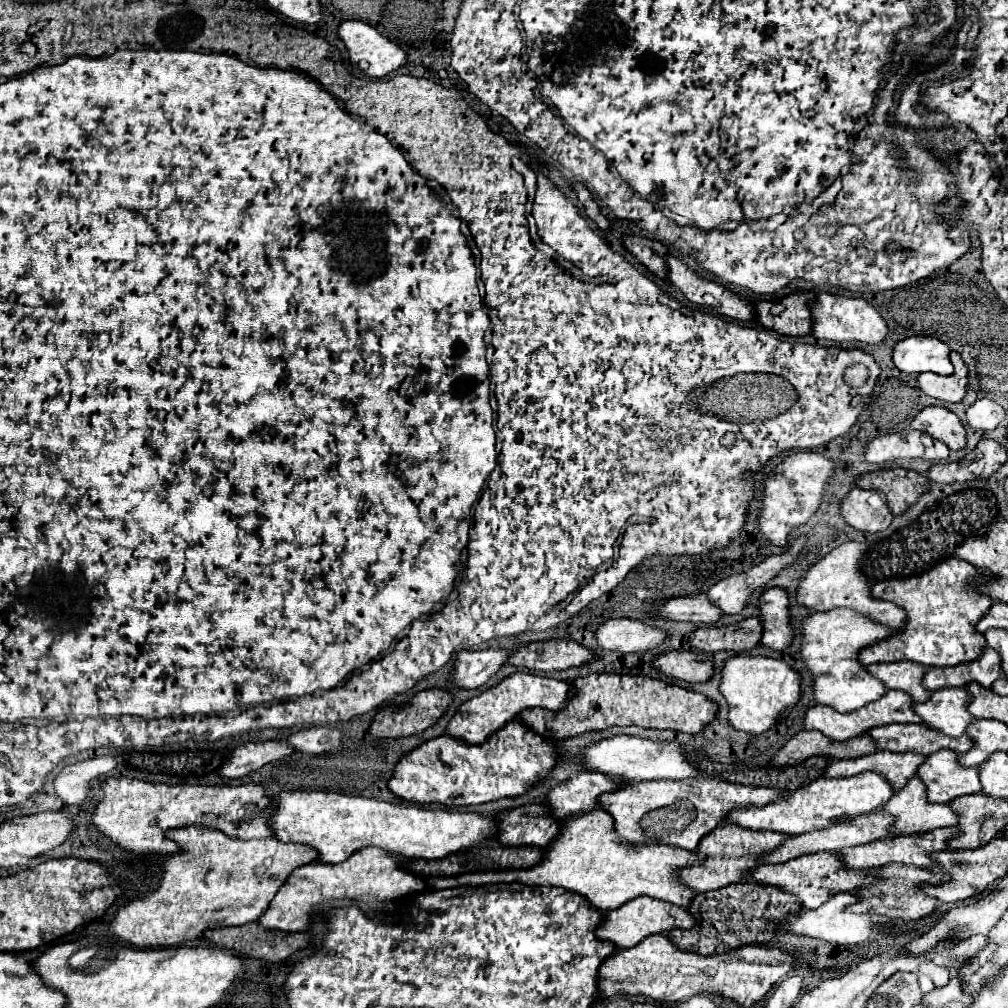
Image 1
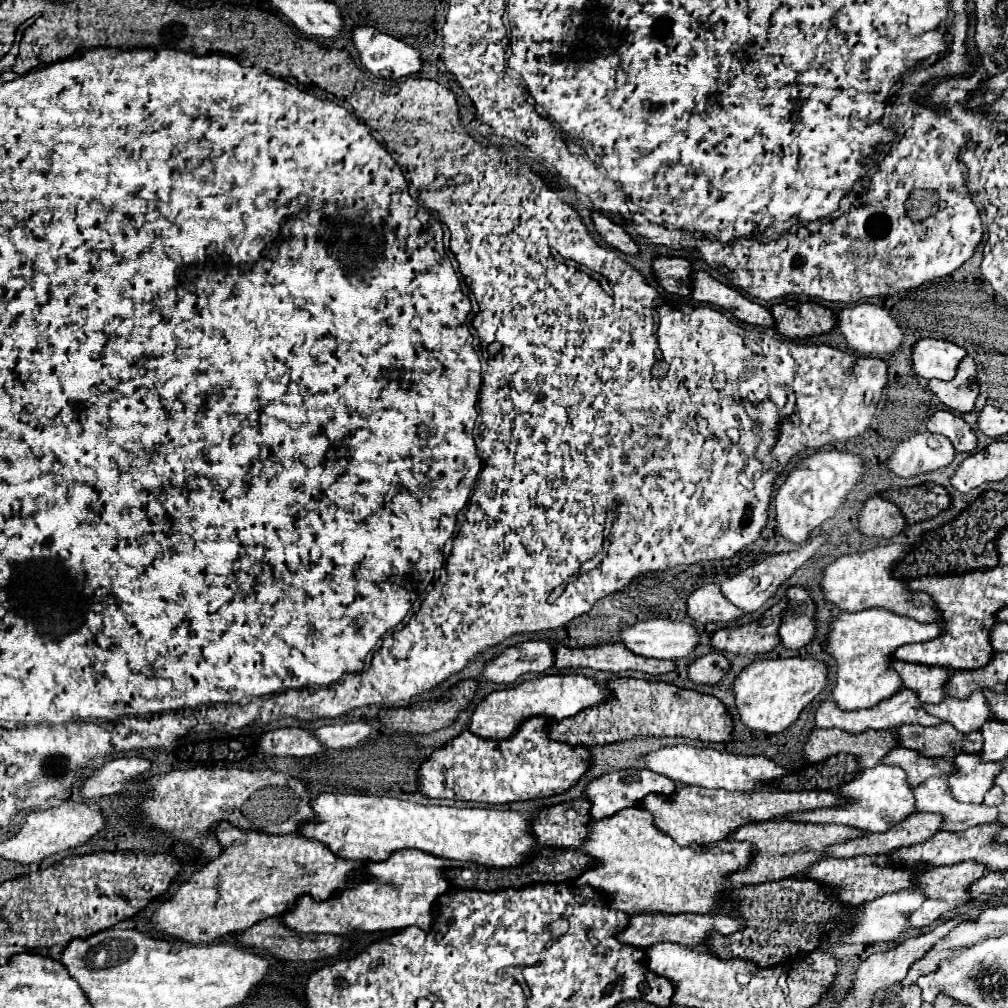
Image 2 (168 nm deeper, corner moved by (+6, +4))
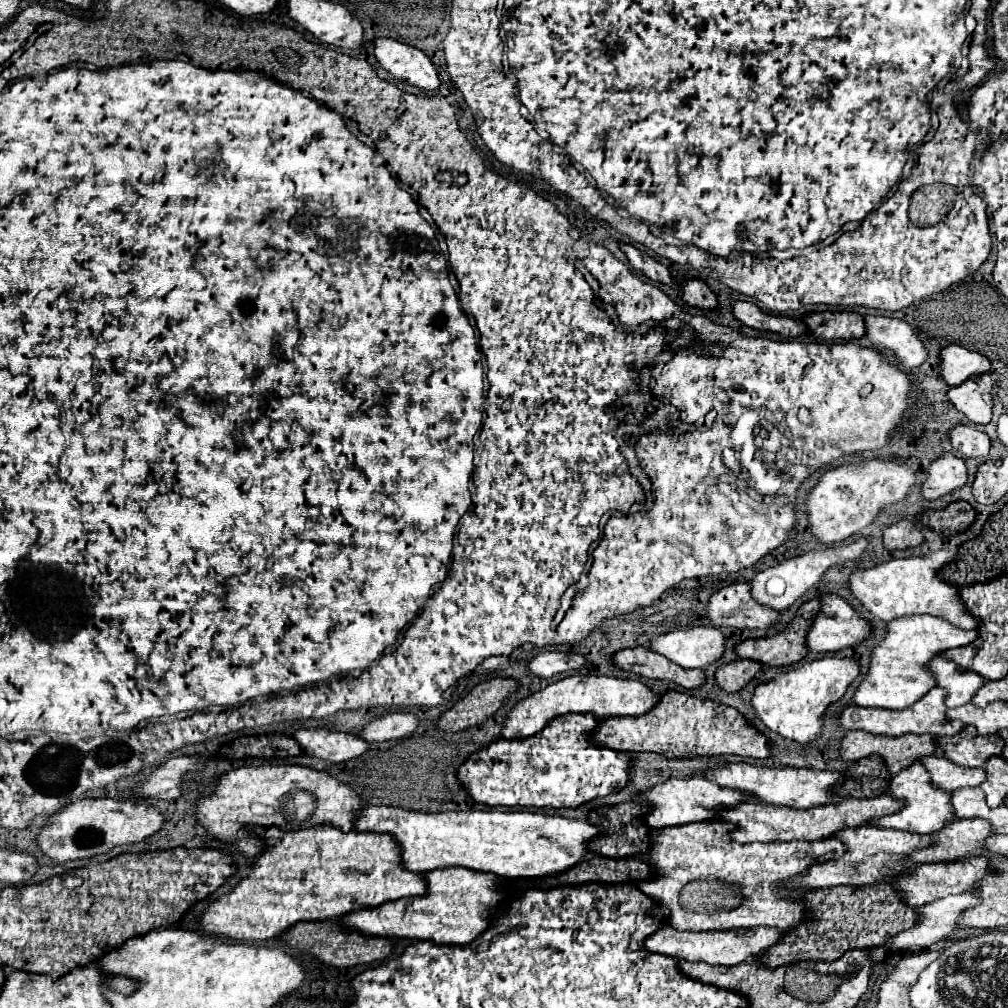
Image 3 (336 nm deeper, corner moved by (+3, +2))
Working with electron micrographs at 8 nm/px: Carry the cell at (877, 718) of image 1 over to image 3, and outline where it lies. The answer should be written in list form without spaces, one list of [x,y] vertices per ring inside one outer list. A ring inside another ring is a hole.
[[[933,688],[923,700],[915,702],[911,708],[891,712],[891,710],[881,710],[881,708],[861,708],[861,706],[849,706],[841,714],[841,726],[845,730],[863,730],[869,734],[885,734],[885,736],[903,736],[903,734],[933,734],[935,738],[943,736],[955,736],[963,730],[961,720],[949,720],[945,716],[945,696],[947,692],[943,688]]]

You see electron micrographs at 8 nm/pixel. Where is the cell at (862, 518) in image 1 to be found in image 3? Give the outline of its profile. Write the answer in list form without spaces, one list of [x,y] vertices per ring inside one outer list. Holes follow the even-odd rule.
[[[901,520],[889,528],[885,528],[883,544],[887,550],[905,550],[923,544],[923,532],[909,520]]]

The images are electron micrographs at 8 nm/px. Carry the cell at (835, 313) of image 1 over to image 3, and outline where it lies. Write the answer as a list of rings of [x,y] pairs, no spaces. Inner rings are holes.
[[[865,316],[865,328],[865,338],[869,338],[875,346],[893,352],[895,358],[907,368],[919,368],[929,358],[927,348],[923,346],[919,336],[903,320]]]

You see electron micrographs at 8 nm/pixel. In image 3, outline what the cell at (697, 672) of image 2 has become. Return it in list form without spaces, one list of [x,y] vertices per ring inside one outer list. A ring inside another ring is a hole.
[[[735,660],[719,668],[715,680],[727,694],[735,694],[745,688],[759,672],[763,672],[763,664],[755,660]]]

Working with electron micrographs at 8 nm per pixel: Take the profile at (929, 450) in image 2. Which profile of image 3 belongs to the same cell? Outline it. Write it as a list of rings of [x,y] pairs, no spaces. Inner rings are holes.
[[[945,454],[943,458],[931,464],[927,480],[923,484],[923,498],[937,500],[961,488],[965,482],[967,482],[965,462],[953,454]]]

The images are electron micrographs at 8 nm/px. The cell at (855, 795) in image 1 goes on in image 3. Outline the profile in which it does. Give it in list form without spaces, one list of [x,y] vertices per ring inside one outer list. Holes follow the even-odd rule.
[[[915,762],[915,764],[911,764],[911,768],[907,768],[907,772],[899,772],[897,776],[893,776],[891,796],[895,796],[897,800],[903,800],[905,806],[893,816],[883,816],[883,818],[875,820],[873,822],[875,826],[893,828],[893,826],[885,826],[885,824],[897,824],[899,830],[907,830],[907,832],[915,832],[915,834],[933,834],[933,832],[943,830],[951,820],[957,820],[957,816],[953,812],[953,804],[951,804],[951,792],[939,790],[931,782],[931,776],[921,762]]]

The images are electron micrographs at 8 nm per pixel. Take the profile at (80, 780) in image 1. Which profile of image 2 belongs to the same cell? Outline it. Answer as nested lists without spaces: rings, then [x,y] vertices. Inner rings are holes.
[[[114,758],[106,760],[100,768],[88,776],[82,786],[78,788],[80,798],[92,800],[106,794],[116,794],[124,790],[124,782],[144,774],[150,768],[150,760],[144,758]]]

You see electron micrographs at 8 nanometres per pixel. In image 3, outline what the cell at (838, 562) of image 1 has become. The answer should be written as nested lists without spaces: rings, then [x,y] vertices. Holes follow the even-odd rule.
[[[941,550],[933,552],[929,556],[921,558],[893,558],[881,566],[875,566],[871,570],[857,570],[851,574],[851,592],[857,600],[877,618],[891,622],[903,616],[913,614],[931,614],[949,620],[951,624],[973,630],[979,626],[979,620],[965,608],[963,600],[959,598],[959,590],[939,578],[939,572],[943,570],[943,564],[957,560],[957,550]]]

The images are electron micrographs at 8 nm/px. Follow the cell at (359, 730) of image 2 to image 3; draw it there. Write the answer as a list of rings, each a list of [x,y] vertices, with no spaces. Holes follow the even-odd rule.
[[[391,712],[373,722],[369,722],[363,732],[359,734],[367,742],[381,742],[381,740],[401,740],[409,738],[419,726],[419,718],[411,712]]]

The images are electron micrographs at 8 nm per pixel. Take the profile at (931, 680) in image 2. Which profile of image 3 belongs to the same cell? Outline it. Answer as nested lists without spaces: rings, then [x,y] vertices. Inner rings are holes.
[[[939,658],[935,664],[935,676],[939,676],[939,686],[947,690],[947,708],[957,708],[973,700],[977,690],[987,682],[983,676],[971,670],[961,670],[953,660]]]

